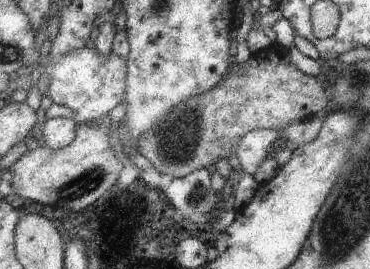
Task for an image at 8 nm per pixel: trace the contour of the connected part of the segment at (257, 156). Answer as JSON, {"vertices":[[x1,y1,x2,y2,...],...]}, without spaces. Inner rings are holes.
{"vertices":[[257,129,246,132,238,149,234,150,242,173,253,175,260,163,273,154,278,144,275,131]]}

